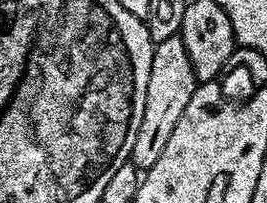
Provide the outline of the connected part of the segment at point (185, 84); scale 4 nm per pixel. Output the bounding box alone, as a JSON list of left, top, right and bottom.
[131,36,198,169]

